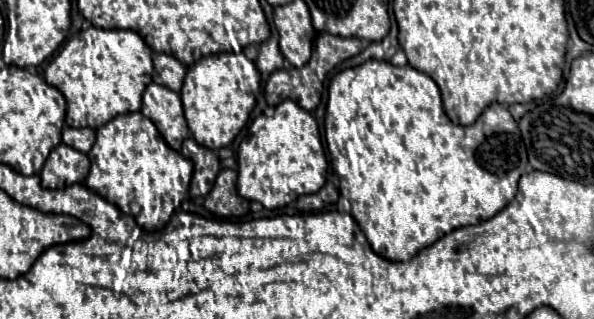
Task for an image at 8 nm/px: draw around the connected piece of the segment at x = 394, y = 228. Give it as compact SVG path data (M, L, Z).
M366 61L358 67L352 69L344 69L340 71L328 87L328 107L326 107L326 123L324 123L324 131L326 131L326 145L328 145L328 153L330 153L330 163L334 173L338 175L338 189L340 195L346 197L352 203L352 217L356 219L356 223L360 225L360 229L364 231L368 243L372 245L374 253L390 259L390 261L408 261L412 259L422 247L428 247L432 243L436 243L440 237L448 235L450 231L464 227L464 225L478 225L480 221L486 221L490 217L494 217L500 209L504 209L512 199L514 199L518 189L518 179L520 175L526 171L528 167L528 157L526 157L526 147L522 143L520 137L520 129L518 123L514 121L514 117L510 115L510 111L500 105L500 103L492 103L476 121L476 125L472 127L460 127L450 123L450 119L446 117L444 109L442 109L442 97L440 97L440 89L438 85L432 81L432 77L428 77L426 73L406 65L406 67L396 67L388 61Z

